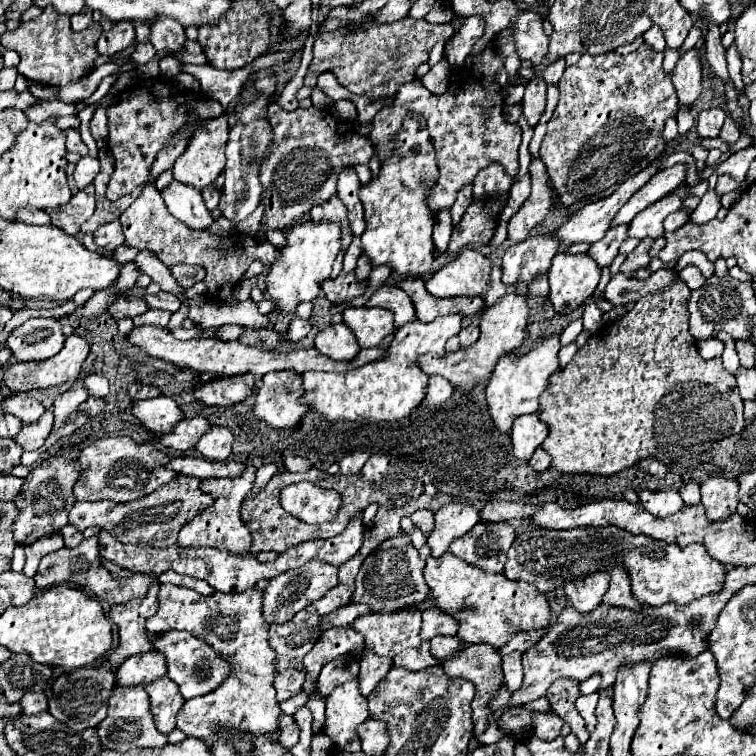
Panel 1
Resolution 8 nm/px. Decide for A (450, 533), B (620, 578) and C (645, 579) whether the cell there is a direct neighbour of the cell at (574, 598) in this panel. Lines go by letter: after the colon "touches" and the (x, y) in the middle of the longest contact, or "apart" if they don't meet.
A: apart
B: touches (607, 587)
C: touches (584, 576)

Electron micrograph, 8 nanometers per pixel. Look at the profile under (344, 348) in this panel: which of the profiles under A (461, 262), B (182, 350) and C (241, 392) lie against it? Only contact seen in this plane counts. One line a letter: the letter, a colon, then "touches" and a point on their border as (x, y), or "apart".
A: apart
B: touches (334, 358)
C: apart

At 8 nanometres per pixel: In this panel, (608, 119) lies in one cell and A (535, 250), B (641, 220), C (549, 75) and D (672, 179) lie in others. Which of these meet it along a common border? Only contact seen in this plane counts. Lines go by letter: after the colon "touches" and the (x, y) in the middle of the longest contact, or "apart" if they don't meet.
A: apart
B: apart
C: touches (562, 75)
D: apart

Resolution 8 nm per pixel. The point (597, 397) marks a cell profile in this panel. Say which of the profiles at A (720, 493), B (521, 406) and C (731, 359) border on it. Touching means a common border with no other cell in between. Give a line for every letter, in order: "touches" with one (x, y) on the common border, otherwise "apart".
A: touches (707, 478)
B: touches (546, 388)
C: touches (725, 367)

